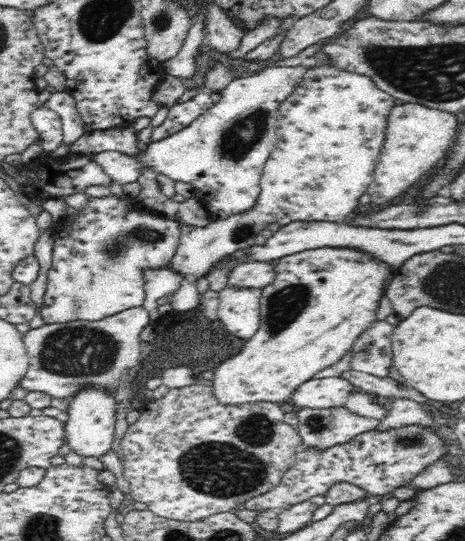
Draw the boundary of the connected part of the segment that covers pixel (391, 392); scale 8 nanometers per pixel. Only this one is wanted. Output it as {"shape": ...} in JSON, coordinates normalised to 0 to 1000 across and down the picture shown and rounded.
{"shape":[[[759,680],[738,688],[731,695],[751,702],[774,723],[796,732],[811,732],[813,739],[826,745],[839,738],[884,738],[903,747],[918,741],[918,736],[910,734],[901,723],[875,719],[837,697],[811,697],[778,686],[763,686]]]}

